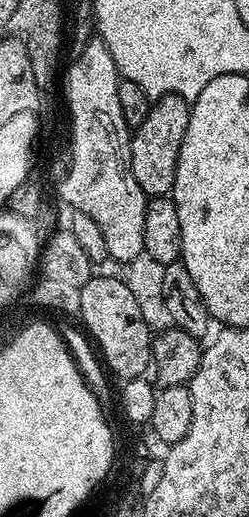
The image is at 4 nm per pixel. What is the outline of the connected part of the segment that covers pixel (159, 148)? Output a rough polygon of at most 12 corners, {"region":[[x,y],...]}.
{"region":[[167,93],[131,134],[131,166],[148,198],[174,190],[191,107]]}

